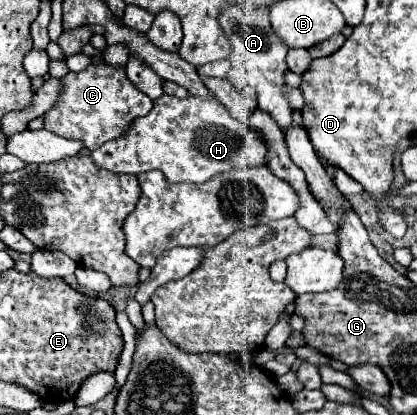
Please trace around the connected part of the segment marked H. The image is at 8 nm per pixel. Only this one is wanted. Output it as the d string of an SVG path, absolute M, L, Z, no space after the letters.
M192 95L186 99L162 97L156 101L154 111L134 121L126 135L92 151L92 159L98 167L112 173L138 175L158 169L172 183L204 183L234 167L266 163L266 143L256 131L232 119L228 109L218 101L204 101Z

